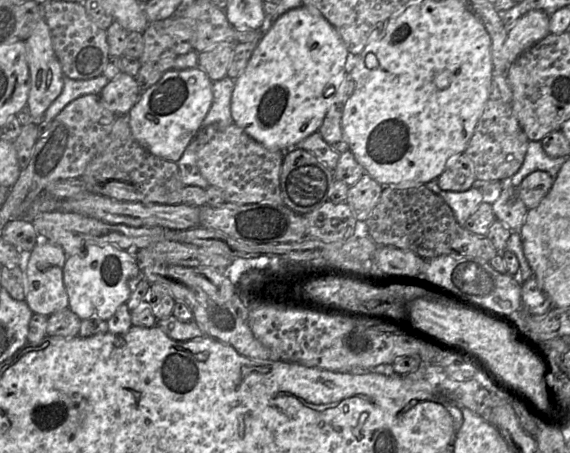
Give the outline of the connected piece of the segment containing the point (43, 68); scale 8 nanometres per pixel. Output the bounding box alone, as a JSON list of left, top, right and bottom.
[25,18,65,125]

